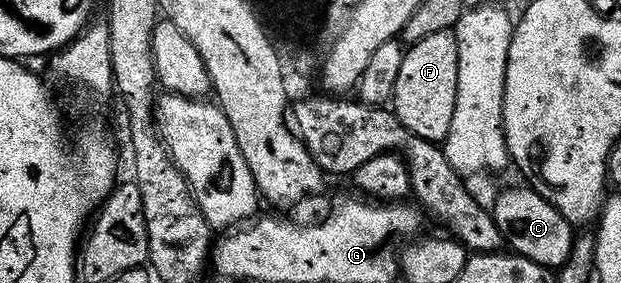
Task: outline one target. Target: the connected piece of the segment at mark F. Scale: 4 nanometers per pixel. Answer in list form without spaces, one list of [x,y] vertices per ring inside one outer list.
[[[453,30],[432,33],[432,37],[424,37],[424,41],[416,41],[405,48],[394,86],[392,110],[413,135],[437,144],[445,140],[456,109],[457,64]]]

